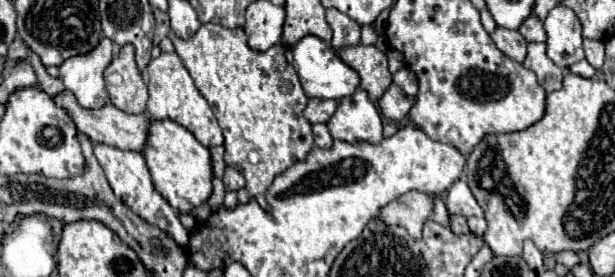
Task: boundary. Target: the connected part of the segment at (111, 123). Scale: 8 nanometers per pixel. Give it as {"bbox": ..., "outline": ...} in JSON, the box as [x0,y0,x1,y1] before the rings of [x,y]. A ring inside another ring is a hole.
{"bbox":[54,92,150,152],"outline":[[[64,92],[60,96],[54,98],[58,106],[66,108],[70,118],[74,120],[76,128],[80,132],[84,132],[94,144],[100,142],[100,144],[108,144],[108,146],[114,146],[114,148],[120,148],[120,150],[134,150],[134,152],[144,152],[146,148],[146,140],[148,140],[148,126],[150,126],[150,120],[148,120],[148,114],[126,114],[122,110],[118,110],[116,106],[112,106],[110,102],[100,108],[100,110],[84,110],[78,106],[76,98],[72,92]]]}

